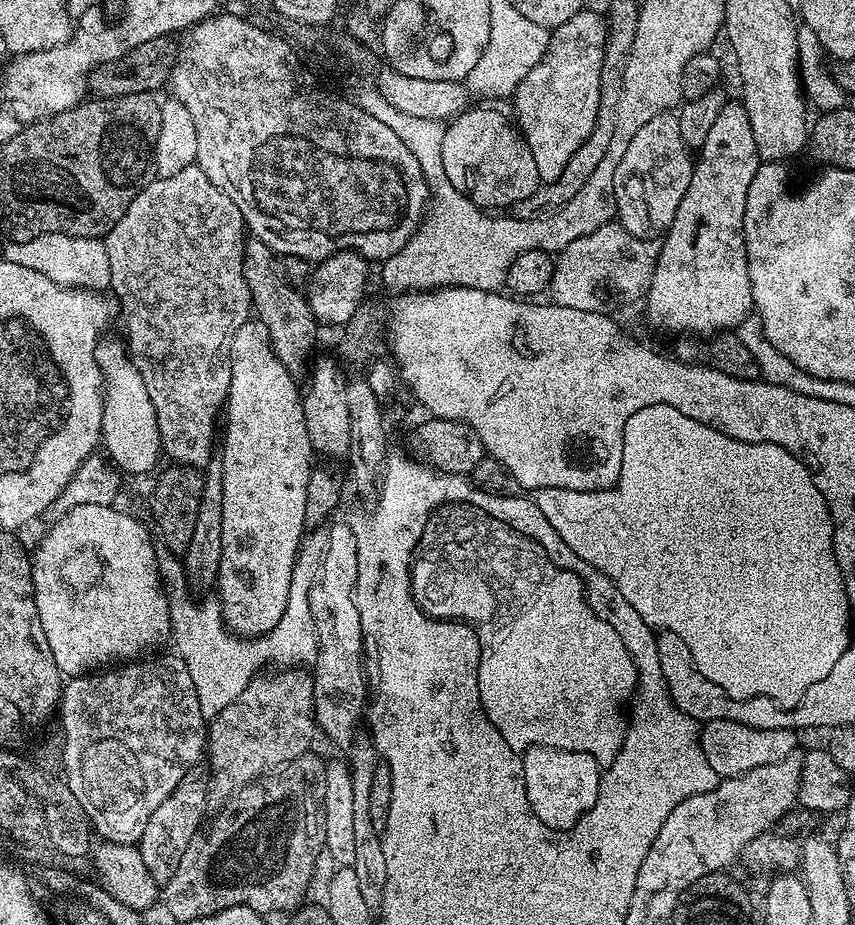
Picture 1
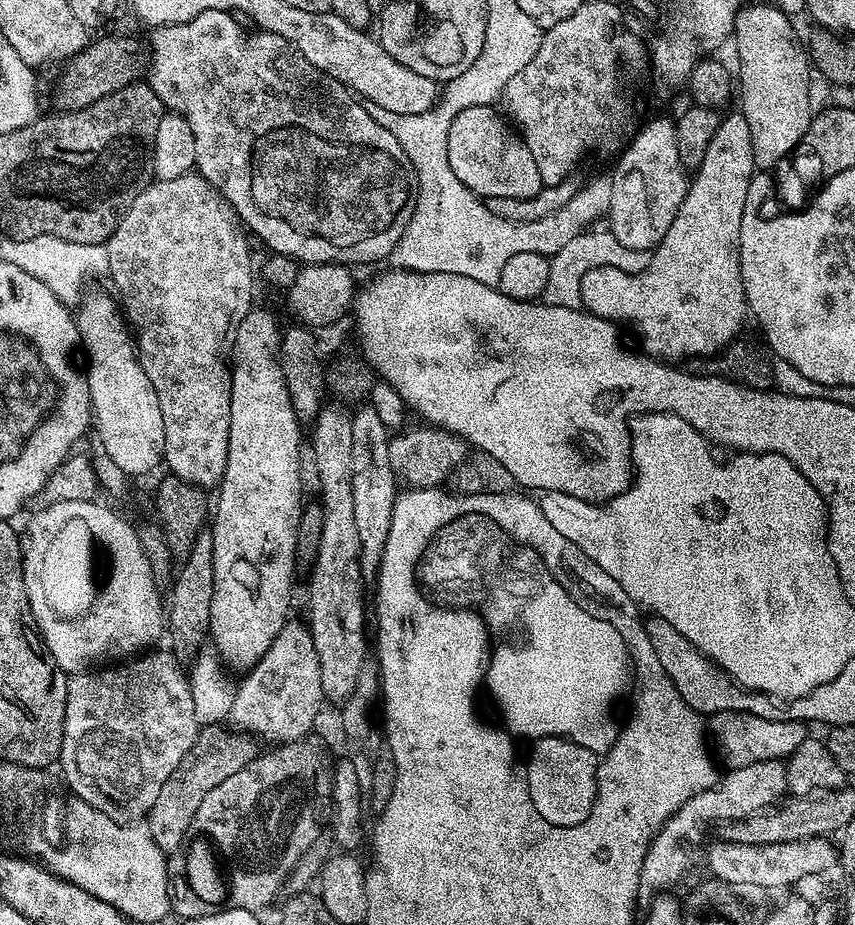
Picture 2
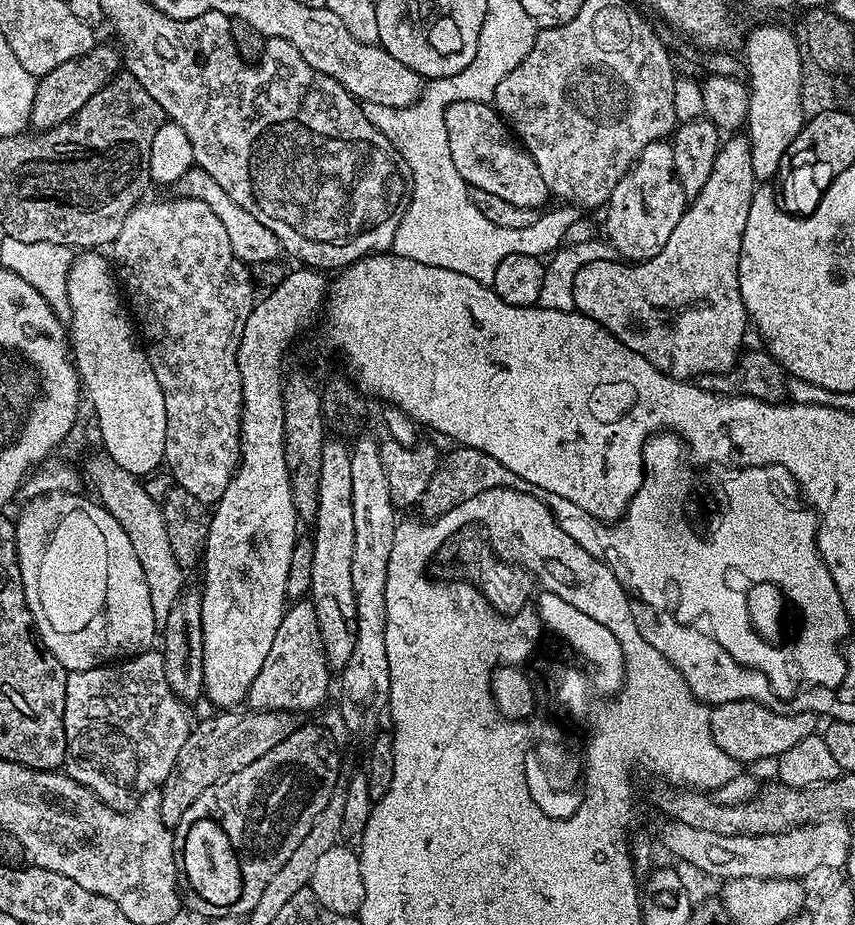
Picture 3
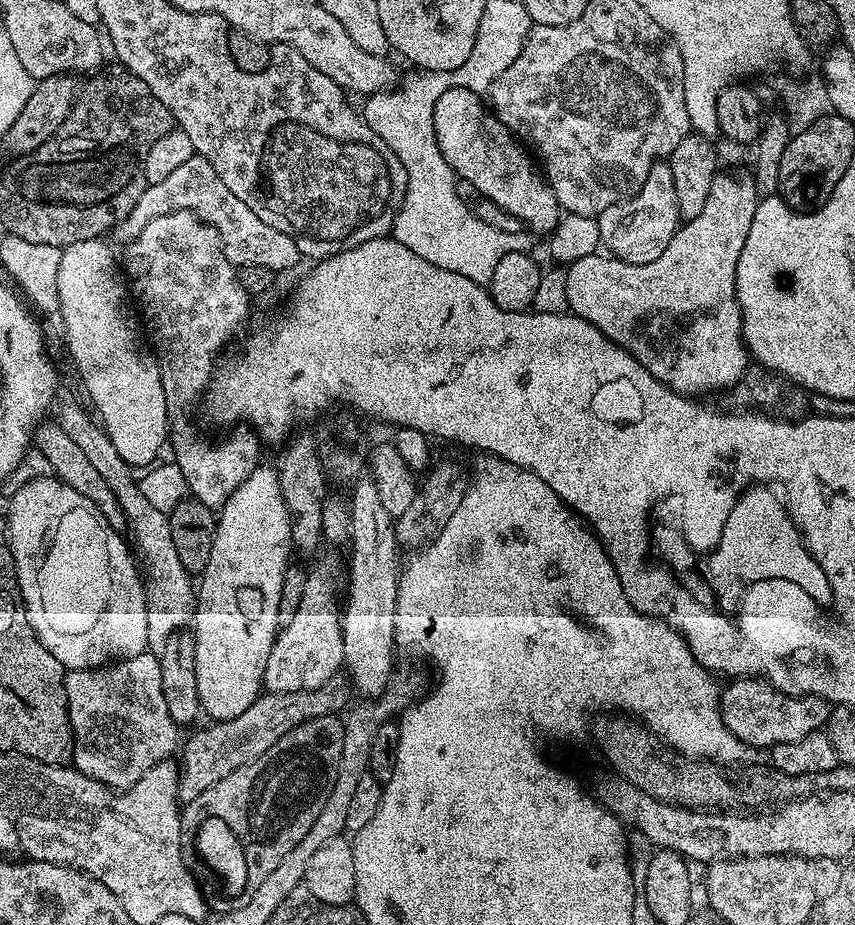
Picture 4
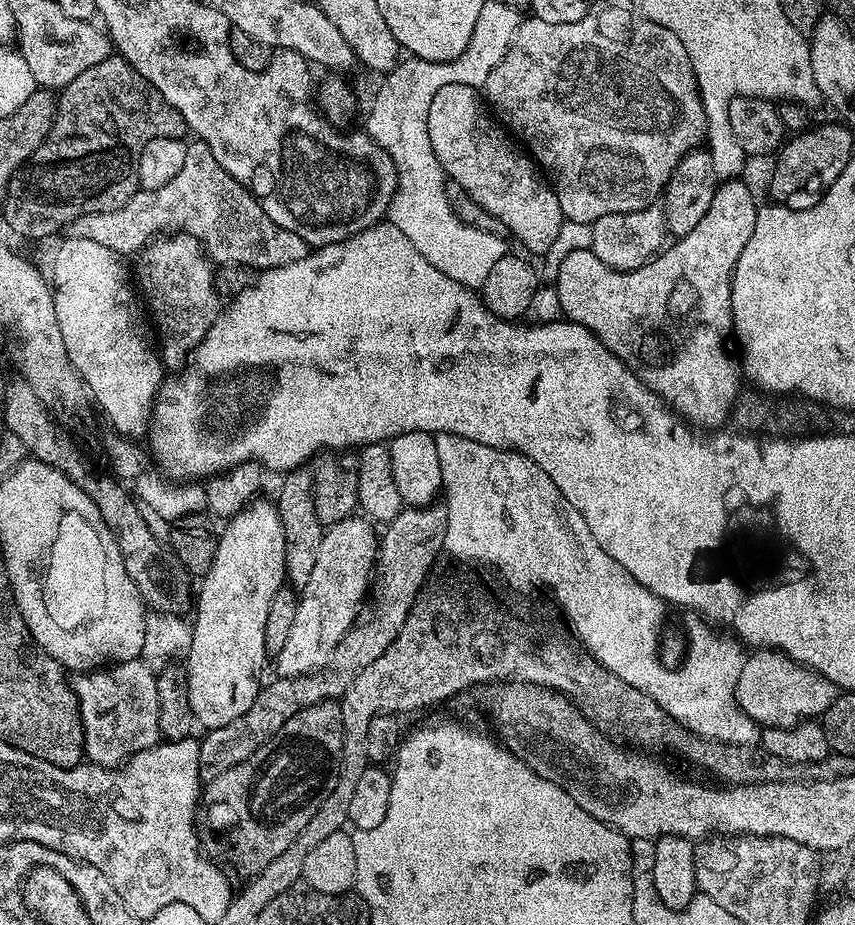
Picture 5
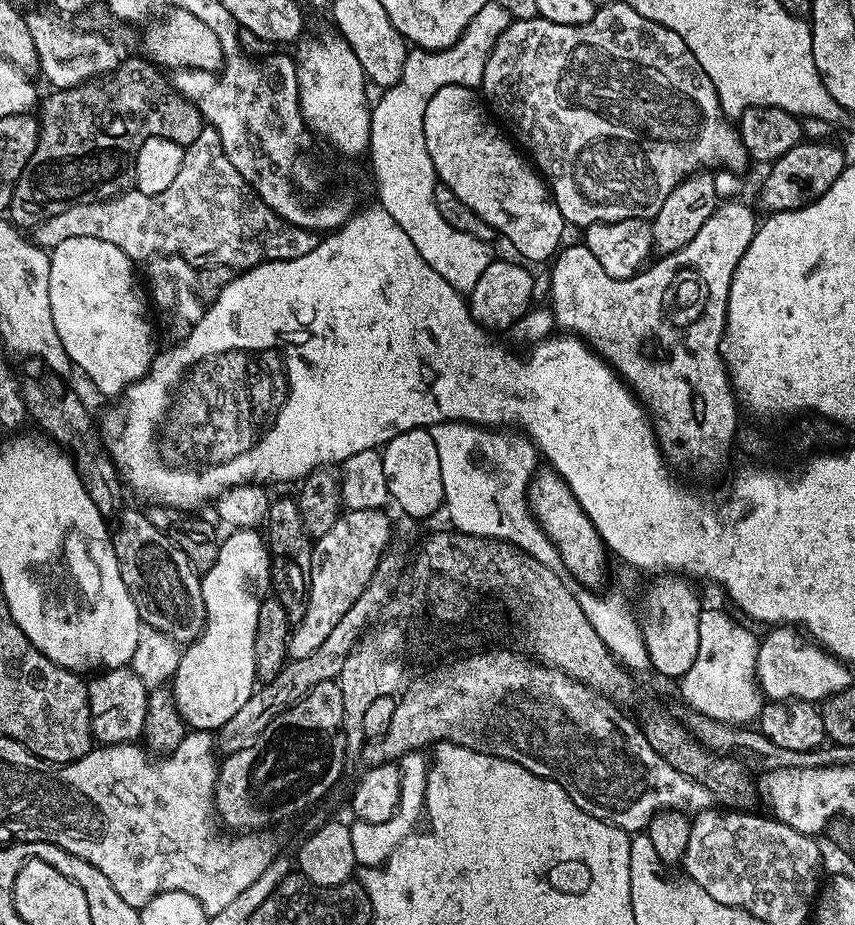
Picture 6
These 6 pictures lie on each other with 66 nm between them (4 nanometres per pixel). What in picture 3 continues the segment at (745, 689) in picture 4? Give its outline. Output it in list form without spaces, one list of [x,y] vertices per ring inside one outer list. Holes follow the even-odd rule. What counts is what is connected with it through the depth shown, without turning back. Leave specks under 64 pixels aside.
[[[737,700],[733,705],[725,705],[724,708],[716,711],[713,717],[716,738],[724,745],[726,754],[730,754],[735,760],[747,762],[747,760],[770,759],[771,761],[780,757],[786,750],[790,750],[790,746],[802,742],[802,738],[813,735],[817,731],[817,713],[807,710],[782,711],[769,707],[759,700]]]

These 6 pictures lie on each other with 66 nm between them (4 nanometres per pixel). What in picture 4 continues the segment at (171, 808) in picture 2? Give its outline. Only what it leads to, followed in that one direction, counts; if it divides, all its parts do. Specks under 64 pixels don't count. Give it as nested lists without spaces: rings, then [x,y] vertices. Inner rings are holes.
[[[333,678],[327,680],[321,688],[309,692],[268,692],[260,695],[250,706],[246,706],[246,710],[242,710],[238,718],[209,723],[209,728],[197,727],[197,732],[182,744],[184,764],[179,765],[179,799],[187,802],[198,798],[202,790],[210,790],[210,786],[222,782],[226,774],[234,774],[234,770],[266,754],[266,750],[270,750],[270,746],[274,746],[278,738],[282,738],[302,722],[339,713],[339,708],[343,709],[349,703],[347,700],[350,688],[345,681],[344,684],[340,678]]]

